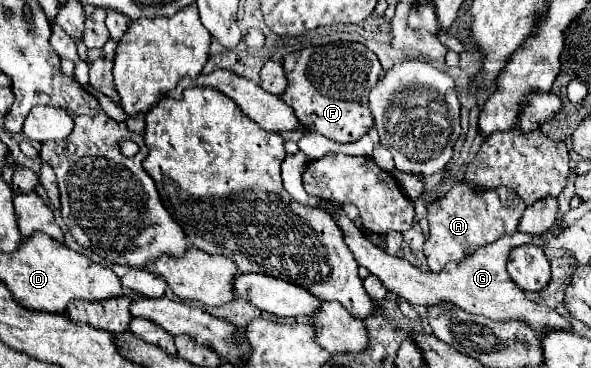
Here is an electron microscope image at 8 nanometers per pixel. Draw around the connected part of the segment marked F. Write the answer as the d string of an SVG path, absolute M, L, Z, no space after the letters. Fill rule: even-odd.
M334 42L290 52L282 60L288 88L282 100L294 110L298 122L308 132L318 132L334 142L346 144L360 140L372 126L374 118L368 106L368 94L378 84L382 66L374 52L358 42Z

